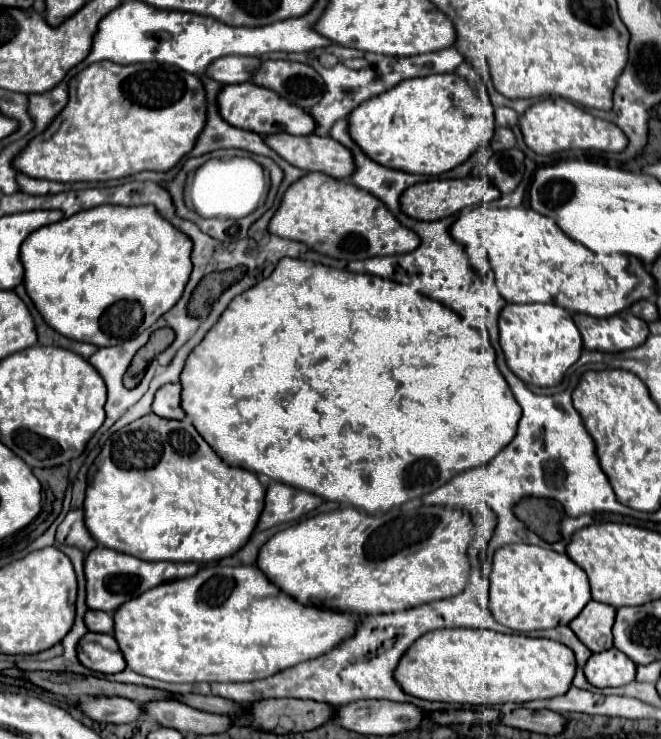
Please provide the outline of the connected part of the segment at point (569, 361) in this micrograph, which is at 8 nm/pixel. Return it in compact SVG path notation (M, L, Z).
M508 303L500 313L500 347L508 367L524 381L540 387L558 385L566 371L580 359L582 337L572 313L558 305Z

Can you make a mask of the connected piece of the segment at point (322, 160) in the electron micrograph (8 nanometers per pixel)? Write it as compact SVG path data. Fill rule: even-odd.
M276 133L268 135L266 141L290 165L296 165L304 171L322 171L334 179L350 179L356 169L352 151L332 137L296 137L290 133Z

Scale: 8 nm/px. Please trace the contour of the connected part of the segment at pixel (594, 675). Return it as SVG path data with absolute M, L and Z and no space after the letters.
M612 647L608 651L594 653L588 659L584 673L594 687L622 687L634 681L636 665L624 653Z

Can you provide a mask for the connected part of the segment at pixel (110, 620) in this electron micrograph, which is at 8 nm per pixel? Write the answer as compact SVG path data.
M88 611L84 617L84 623L88 631L94 633L112 633L114 631L114 615L106 611Z

